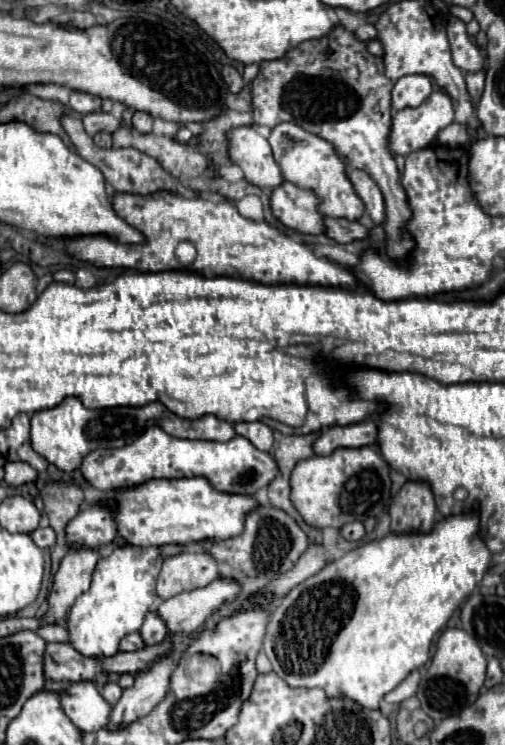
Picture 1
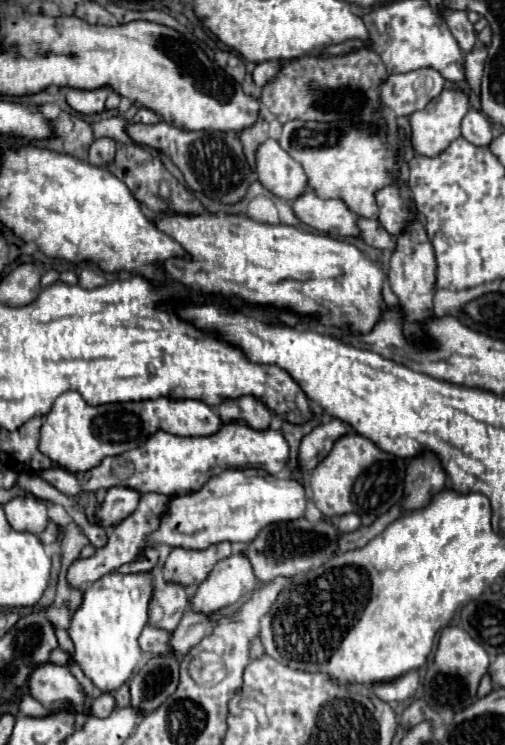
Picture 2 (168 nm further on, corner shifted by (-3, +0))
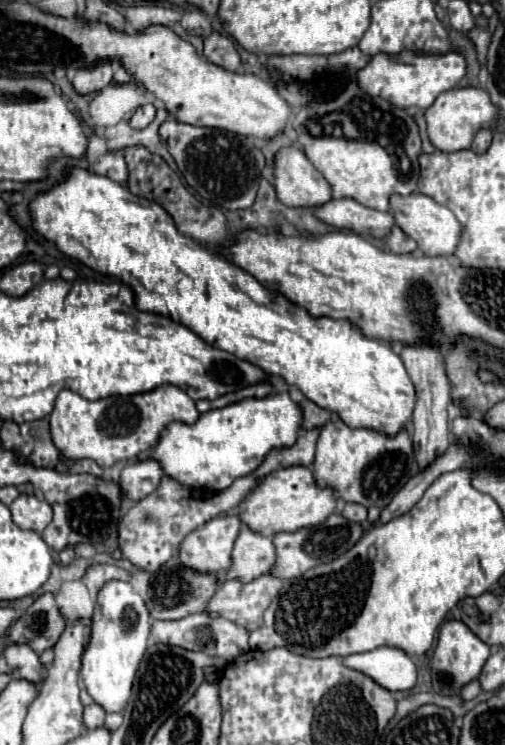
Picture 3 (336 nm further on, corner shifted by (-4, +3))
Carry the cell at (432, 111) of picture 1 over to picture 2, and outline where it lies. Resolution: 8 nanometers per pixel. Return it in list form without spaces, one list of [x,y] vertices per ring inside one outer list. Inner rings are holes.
[[[446,88],[434,104],[410,116],[414,150],[422,156],[438,156],[440,152],[444,152],[444,148],[448,148],[448,144],[460,136],[460,122],[468,110],[470,110],[470,100],[460,88]]]

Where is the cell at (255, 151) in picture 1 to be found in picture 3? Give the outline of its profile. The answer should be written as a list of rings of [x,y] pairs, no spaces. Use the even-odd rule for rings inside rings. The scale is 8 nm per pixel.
[[[295,145],[281,147],[275,153],[273,169],[273,185],[281,203],[289,207],[319,207],[331,199],[329,183]]]

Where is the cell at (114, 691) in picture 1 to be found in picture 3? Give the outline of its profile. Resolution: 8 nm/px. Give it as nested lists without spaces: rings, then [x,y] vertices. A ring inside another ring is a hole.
[[[97,703],[85,707],[83,721],[85,721],[85,725],[87,725],[89,729],[97,729],[97,727],[101,727],[101,725],[105,723],[105,709],[103,709],[101,705],[97,705]]]

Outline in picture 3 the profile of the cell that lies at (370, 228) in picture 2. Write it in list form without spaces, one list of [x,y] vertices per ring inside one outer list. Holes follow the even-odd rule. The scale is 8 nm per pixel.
[[[391,227],[391,231],[389,231],[389,235],[383,239],[383,243],[387,245],[387,249],[391,251],[391,253],[411,253],[415,247],[417,247],[417,243],[413,241],[413,239],[409,239],[399,227]]]

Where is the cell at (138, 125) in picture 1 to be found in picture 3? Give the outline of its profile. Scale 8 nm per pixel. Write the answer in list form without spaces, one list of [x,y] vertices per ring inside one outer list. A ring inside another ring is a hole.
[[[147,103],[147,105],[143,105],[143,107],[139,107],[135,113],[133,113],[133,117],[131,117],[131,127],[135,127],[135,129],[143,129],[143,127],[147,127],[153,119],[155,119],[155,105],[153,103]]]

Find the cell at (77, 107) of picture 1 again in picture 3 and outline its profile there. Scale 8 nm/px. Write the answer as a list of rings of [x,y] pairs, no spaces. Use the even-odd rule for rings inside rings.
[[[103,61],[93,69],[79,69],[71,83],[79,95],[91,95],[91,93],[99,93],[107,85],[111,85],[111,77],[113,77],[111,63]]]

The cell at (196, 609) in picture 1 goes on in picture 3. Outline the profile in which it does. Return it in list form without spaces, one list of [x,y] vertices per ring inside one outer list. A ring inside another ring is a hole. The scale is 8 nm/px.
[[[241,527],[241,533],[235,541],[231,553],[231,565],[225,575],[219,577],[219,583],[237,579],[241,583],[249,583],[271,569],[275,561],[275,549],[269,537],[257,535],[247,527]]]

